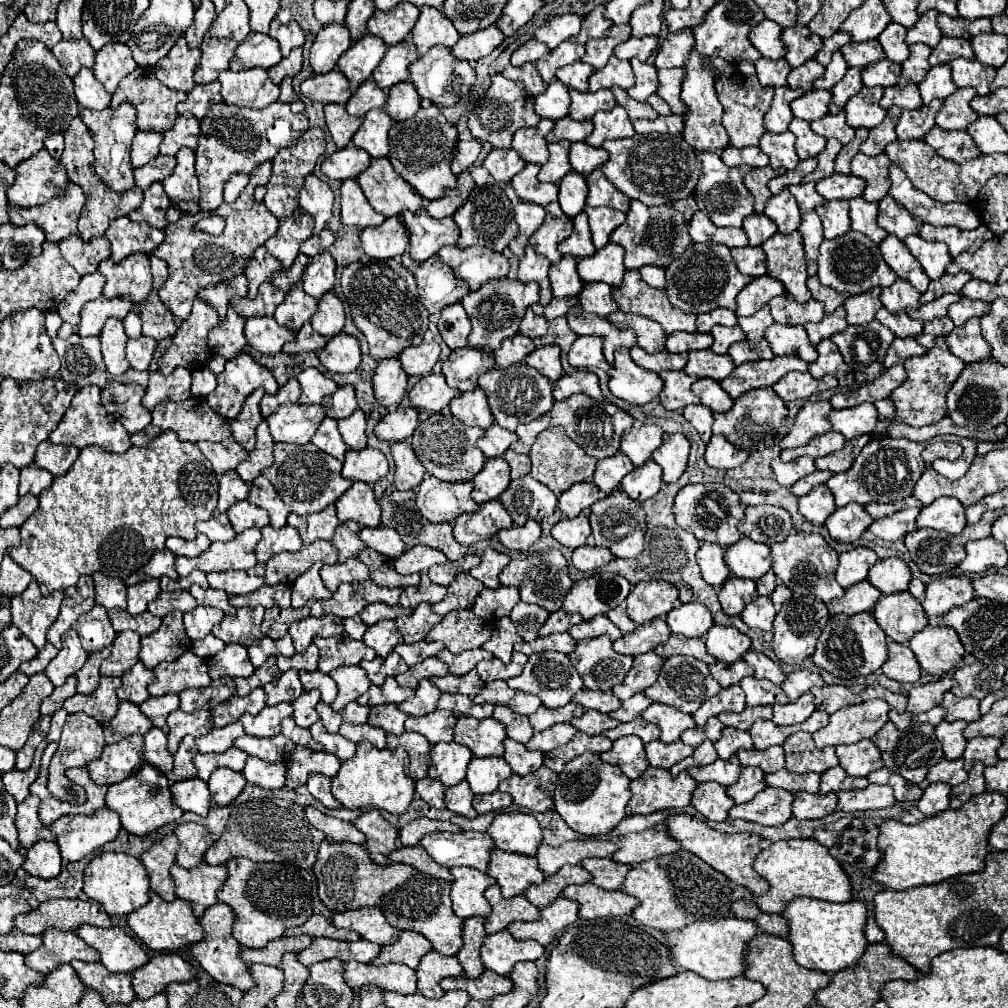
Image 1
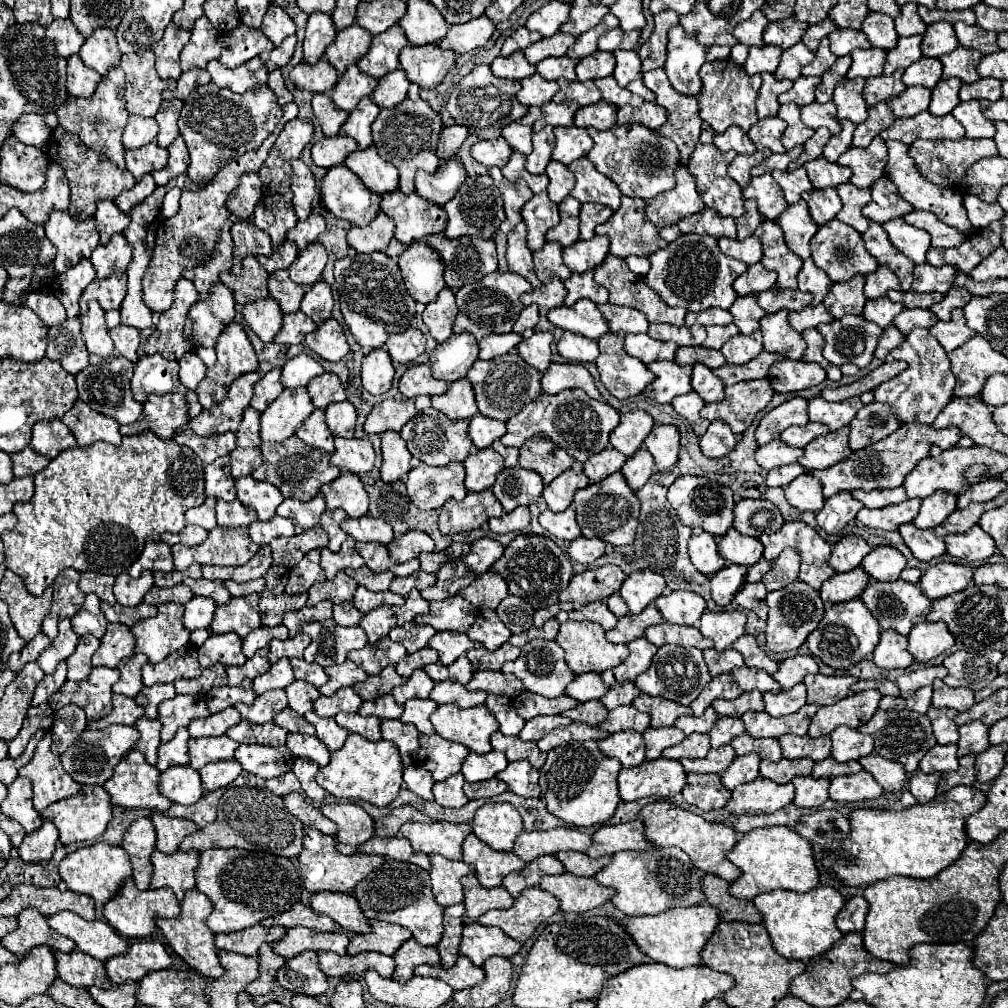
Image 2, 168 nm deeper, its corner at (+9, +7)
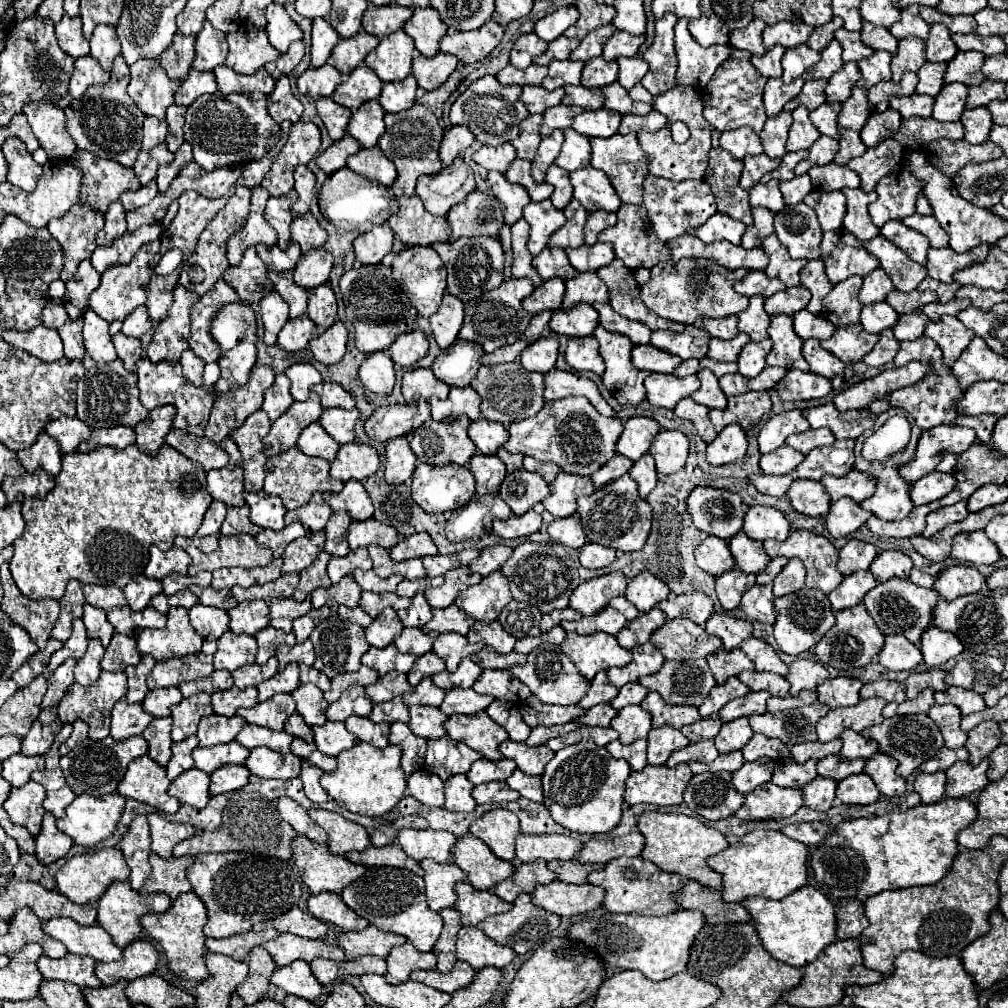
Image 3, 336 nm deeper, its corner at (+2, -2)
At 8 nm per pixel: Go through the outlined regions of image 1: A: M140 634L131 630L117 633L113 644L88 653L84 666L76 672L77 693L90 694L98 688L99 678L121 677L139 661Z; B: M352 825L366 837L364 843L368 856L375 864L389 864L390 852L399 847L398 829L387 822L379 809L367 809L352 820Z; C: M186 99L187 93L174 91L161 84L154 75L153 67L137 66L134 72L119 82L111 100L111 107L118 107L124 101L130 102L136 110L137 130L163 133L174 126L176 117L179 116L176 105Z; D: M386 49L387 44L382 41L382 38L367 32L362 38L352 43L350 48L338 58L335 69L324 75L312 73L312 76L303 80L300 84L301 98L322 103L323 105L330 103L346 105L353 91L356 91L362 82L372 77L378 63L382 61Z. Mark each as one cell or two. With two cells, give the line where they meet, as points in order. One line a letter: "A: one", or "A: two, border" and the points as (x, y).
A: two, border (109, 647), (109, 653), (98, 668), (101, 675)
B: one
C: one
D: two, border (335, 68), (345, 77), (352, 91)

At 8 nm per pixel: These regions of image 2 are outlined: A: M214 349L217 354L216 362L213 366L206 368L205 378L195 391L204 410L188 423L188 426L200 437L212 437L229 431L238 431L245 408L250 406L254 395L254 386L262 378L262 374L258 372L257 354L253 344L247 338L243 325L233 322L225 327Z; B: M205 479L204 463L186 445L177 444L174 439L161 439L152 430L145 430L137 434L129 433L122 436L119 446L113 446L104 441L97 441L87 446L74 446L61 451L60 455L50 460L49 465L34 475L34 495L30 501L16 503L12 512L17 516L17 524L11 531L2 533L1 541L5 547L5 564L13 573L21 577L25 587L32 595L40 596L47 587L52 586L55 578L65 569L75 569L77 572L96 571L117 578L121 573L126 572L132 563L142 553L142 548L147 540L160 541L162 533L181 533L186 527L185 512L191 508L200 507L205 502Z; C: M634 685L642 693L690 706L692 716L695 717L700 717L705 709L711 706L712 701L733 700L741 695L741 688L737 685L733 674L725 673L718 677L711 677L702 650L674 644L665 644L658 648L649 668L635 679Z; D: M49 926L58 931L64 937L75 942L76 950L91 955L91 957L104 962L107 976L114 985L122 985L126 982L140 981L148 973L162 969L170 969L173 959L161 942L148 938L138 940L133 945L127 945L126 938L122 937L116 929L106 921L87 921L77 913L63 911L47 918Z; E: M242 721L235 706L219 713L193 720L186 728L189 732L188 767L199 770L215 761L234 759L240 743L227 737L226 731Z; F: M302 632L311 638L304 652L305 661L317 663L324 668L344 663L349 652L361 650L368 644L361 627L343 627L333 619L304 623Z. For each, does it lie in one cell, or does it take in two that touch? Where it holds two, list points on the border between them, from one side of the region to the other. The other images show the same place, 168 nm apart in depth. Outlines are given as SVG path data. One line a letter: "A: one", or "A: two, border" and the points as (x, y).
A: two, border (257, 371), (245, 372), (235, 378), (228, 387), (226, 396), (204, 410)
B: one
C: two, border (712, 677), (690, 703), (690, 706)
D: two, border (130, 946), (123, 954), (109, 957), (103, 961)
E: two, border (226, 734), (208, 736), (190, 738)
F: one

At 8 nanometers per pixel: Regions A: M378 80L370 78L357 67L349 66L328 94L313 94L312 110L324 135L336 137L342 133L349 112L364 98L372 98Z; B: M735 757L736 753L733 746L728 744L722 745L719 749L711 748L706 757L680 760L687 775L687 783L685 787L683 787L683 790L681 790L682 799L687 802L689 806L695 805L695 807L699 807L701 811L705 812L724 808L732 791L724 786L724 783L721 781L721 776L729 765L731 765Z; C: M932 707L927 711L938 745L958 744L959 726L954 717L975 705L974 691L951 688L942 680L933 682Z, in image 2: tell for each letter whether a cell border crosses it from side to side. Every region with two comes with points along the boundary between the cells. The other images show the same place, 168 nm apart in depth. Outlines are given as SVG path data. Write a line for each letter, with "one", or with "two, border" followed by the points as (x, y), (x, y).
A: two, border (328, 94), (330, 99), (339, 108), (348, 112)
B: two, border (686, 773), (693, 771), (715, 773), (720, 776)
C: two, border (932, 707), (952, 707), (958, 712)

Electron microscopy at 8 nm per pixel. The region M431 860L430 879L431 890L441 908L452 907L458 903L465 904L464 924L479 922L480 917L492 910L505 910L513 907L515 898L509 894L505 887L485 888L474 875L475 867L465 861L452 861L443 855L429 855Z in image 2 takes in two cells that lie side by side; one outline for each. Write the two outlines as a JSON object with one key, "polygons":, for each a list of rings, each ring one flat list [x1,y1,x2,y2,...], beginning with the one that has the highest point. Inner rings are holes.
{"polygons":[[[429,855,431,890,441,908,452,907,465,900,461,880,474,873,475,867,465,861,452,861,443,855]],[[474,873,461,880,465,900,464,924,479,922,480,917,492,910,505,910,513,907,515,898,505,887,485,888]]]}

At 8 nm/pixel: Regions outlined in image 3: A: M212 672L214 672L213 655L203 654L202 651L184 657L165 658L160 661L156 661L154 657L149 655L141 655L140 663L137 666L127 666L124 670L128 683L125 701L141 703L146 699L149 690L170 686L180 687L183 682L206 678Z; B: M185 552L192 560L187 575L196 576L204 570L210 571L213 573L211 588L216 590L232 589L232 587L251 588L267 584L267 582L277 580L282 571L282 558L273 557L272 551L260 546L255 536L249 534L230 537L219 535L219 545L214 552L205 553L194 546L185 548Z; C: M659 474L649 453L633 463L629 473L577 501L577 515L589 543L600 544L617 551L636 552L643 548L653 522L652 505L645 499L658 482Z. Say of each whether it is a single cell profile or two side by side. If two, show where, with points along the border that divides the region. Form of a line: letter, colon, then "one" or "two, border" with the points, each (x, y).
A: two, border (157, 661), (146, 678), (146, 685), (149, 689)
B: two, border (273, 557), (267, 564), (257, 567), (226, 566), (219, 567), (212, 572)
C: two, border (629, 473), (636, 484), (637, 491), (644, 498)

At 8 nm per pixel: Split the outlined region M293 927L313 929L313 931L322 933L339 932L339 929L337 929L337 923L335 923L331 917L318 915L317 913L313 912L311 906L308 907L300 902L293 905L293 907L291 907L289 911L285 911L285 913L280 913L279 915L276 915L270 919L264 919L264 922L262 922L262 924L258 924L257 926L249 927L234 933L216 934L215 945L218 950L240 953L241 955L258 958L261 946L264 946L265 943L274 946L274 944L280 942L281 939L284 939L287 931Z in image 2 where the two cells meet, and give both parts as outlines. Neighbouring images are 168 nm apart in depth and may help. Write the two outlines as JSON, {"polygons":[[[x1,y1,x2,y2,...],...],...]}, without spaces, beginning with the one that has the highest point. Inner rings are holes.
{"polygons":[[[301,902,293,905,293,907,291,907,289,911,285,911,285,913,280,913,270,919,264,919,262,924,265,927,282,926,288,930,293,927,303,927,322,933,339,932,337,923,335,923,331,917,318,915,313,912,311,906,308,907]],[[258,924,234,933,216,934,215,945,218,950,258,958,261,946,265,943,274,946,285,938,287,931,288,929,282,926,265,927]]]}

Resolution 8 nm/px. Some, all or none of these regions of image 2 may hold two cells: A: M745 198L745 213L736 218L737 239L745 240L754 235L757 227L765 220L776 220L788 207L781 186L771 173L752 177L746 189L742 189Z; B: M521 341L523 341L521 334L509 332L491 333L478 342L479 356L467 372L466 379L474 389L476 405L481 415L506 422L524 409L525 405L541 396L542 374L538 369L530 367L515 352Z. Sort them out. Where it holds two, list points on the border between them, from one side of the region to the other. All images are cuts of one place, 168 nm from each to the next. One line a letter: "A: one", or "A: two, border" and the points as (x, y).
A: two, border (745, 200), (752, 199), (765, 219)
B: two, border (514, 351), (506, 352), (490, 359), (478, 358)

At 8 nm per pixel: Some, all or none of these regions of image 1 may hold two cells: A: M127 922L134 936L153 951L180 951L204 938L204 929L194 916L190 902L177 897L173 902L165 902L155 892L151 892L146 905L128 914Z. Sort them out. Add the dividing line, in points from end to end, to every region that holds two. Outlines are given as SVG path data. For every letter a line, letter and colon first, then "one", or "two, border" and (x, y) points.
A: one

